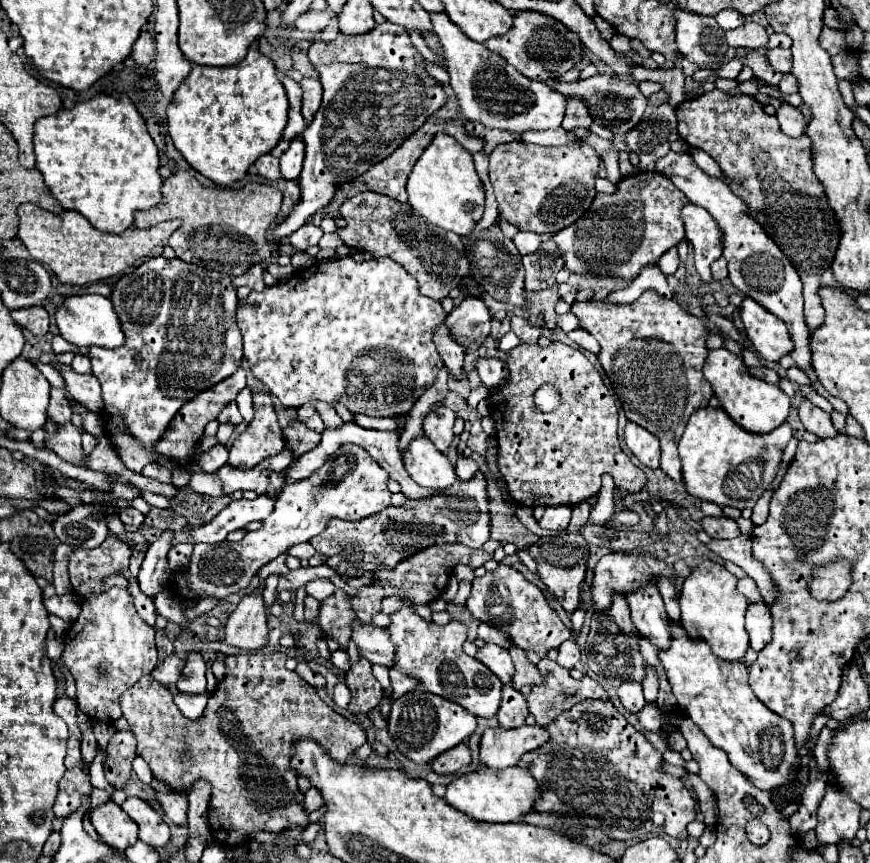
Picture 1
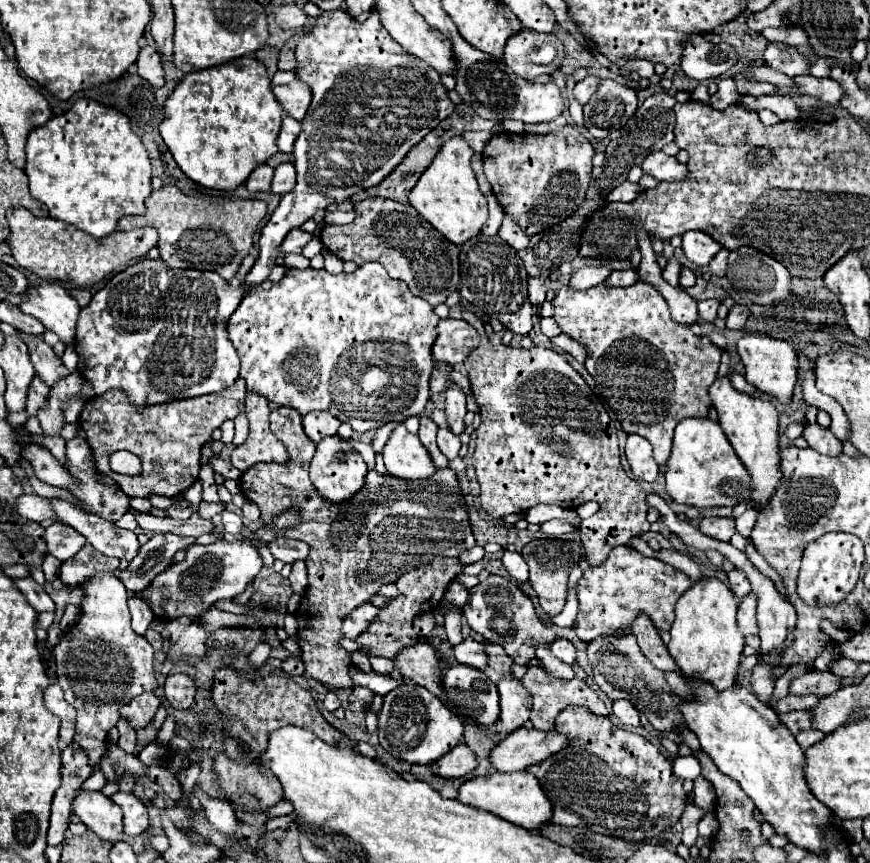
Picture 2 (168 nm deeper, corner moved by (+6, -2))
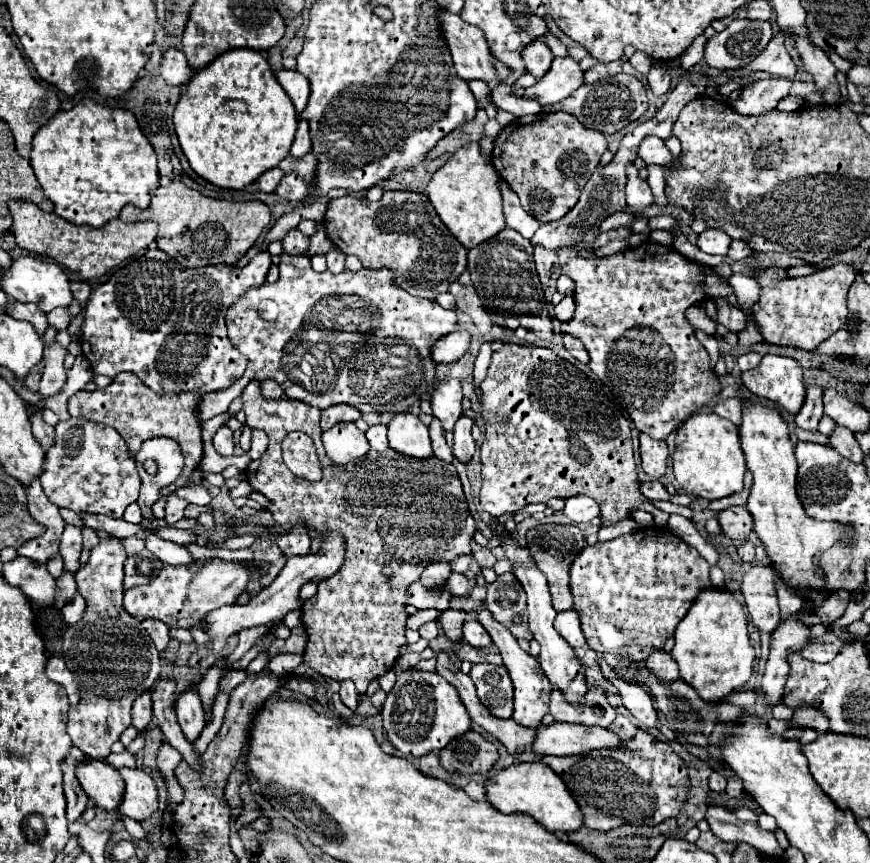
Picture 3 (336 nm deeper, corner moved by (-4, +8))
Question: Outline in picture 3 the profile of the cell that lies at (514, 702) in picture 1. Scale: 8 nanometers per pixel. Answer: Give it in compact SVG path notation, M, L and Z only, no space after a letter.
M478 607L476 613L478 613L478 621L484 625L484 629L490 633L494 645L500 649L500 655L502 655L502 659L504 659L504 667L506 667L508 673L510 673L510 679L512 679L512 685L514 685L514 715L512 715L512 719L514 719L518 725L522 725L522 727L532 727L532 729L534 729L536 725L540 725L542 717L548 713L548 703L550 703L552 685L550 685L548 677L542 673L540 663L538 663L532 655L528 655L526 651L520 649L520 645L518 645L518 641L512 637L512 633L510 633L504 625L500 625L498 621L494 621L488 609Z

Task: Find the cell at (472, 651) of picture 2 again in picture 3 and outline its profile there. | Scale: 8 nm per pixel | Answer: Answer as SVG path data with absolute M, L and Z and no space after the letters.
M478 621L464 623L462 635L466 635L466 643L472 645L472 647L488 647L488 645L492 645L492 639L488 637L488 631Z

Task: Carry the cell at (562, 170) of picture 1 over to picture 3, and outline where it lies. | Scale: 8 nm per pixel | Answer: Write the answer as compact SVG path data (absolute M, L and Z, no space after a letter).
M564 111L538 113L514 119L500 131L494 141L492 165L520 197L522 207L546 223L564 217L578 203L586 181L606 149L606 137L596 129L584 127L574 115Z

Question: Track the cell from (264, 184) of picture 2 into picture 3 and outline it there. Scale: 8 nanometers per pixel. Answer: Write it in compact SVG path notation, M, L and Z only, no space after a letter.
M274 167L274 169L268 169L266 173L262 173L258 177L258 185L260 185L260 191L276 191L276 185L280 183L280 179L284 177L284 171L280 167Z

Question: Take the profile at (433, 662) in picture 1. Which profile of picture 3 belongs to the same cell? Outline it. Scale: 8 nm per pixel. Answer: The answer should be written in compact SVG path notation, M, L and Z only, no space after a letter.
M476 663L470 669L480 701L496 717L508 719L512 715L512 681L502 665Z

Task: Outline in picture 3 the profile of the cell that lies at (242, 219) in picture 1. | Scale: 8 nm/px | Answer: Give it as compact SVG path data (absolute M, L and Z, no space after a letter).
M172 181L166 187L158 187L152 195L152 203L148 209L138 209L134 205L126 205L120 213L120 219L126 223L136 223L136 221L154 221L160 225L158 229L158 249L174 257L182 267L204 267L204 265L216 265L216 263L226 263L226 265L236 265L246 251L256 243L264 227L270 223L270 207L262 201L224 201L224 199L212 199L196 189L186 187L182 181Z

